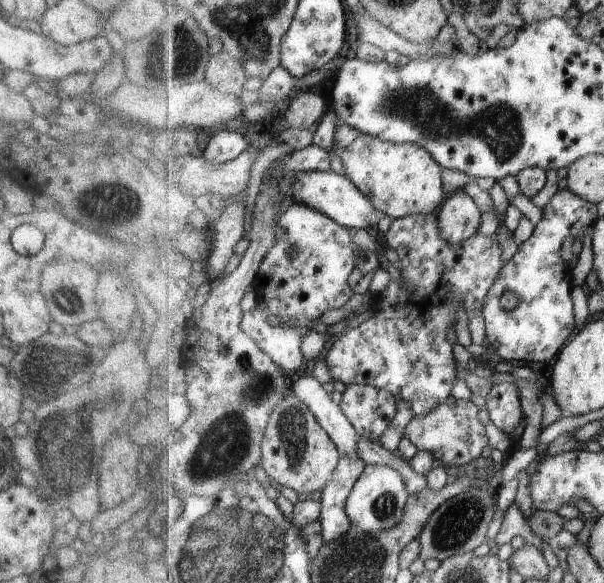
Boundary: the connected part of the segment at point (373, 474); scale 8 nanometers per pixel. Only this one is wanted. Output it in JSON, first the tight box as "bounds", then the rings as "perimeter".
{"bounds":[346,464,409,533],"perimeter":[[[370,464],[357,481],[346,503],[347,514],[353,523],[352,528],[361,529],[362,533],[380,533],[393,529],[403,521],[409,497],[409,487],[405,485],[405,479],[397,469]]]}

